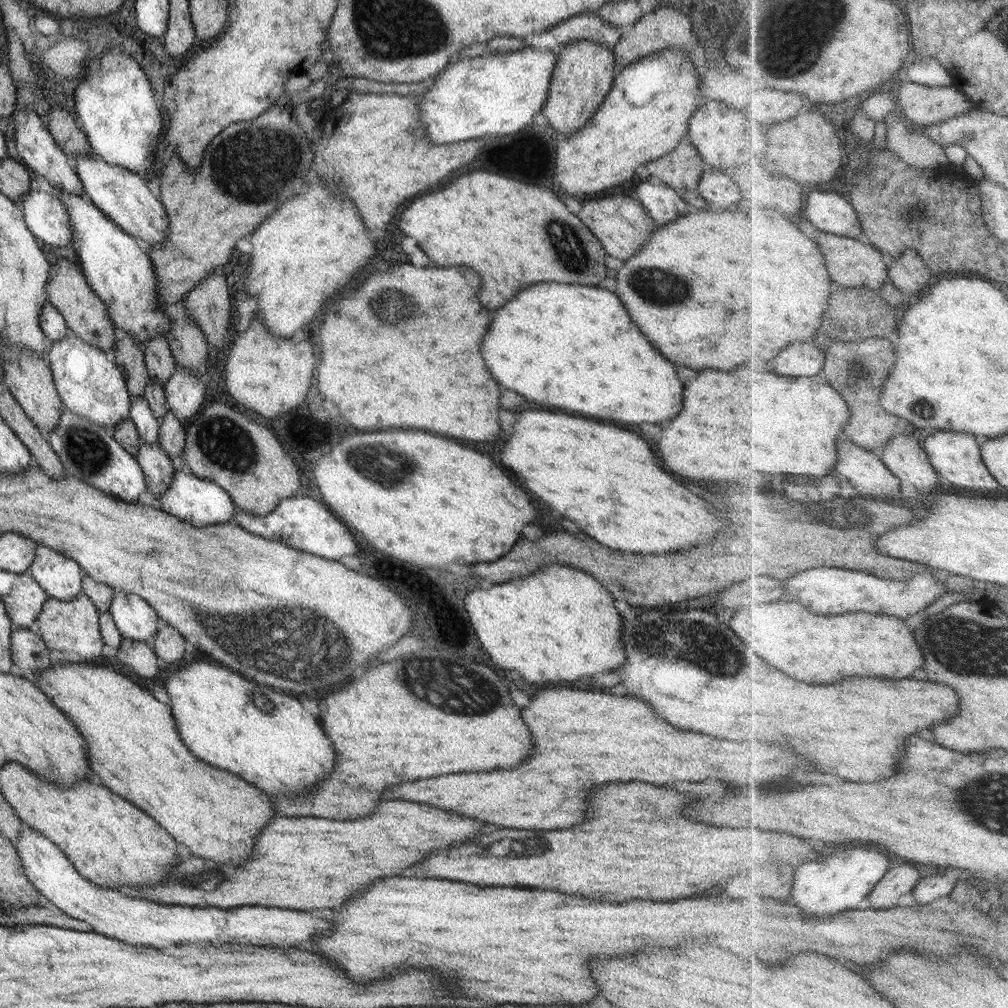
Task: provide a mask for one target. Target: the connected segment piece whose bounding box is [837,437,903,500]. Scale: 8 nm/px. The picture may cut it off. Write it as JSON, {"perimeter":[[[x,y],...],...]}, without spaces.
{"perimeter":[[[840,438],[837,471],[848,477],[861,496],[889,500],[902,492],[903,480],[894,474],[883,457],[849,438]]]}

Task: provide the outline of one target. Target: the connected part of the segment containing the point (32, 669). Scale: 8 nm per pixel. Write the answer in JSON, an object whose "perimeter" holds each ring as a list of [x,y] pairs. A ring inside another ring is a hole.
{"perimeter":[[[14,628],[11,632],[12,662],[20,666],[22,676],[34,676],[52,667],[57,656],[46,647],[44,639],[28,628]]]}

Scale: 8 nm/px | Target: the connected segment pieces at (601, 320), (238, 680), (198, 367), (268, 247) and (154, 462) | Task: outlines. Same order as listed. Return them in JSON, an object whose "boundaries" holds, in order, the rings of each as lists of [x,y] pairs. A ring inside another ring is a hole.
{"boundaries":[[[[550,282],[528,286],[494,312],[492,324],[482,338],[482,358],[504,388],[522,394],[530,402],[560,408],[574,416],[626,424],[658,424],[682,410],[684,386],[676,376],[676,366],[646,340],[618,296],[602,288]]],[[[192,662],[166,680],[166,690],[172,702],[178,734],[190,752],[216,768],[224,768],[226,772],[248,780],[266,794],[300,792],[324,778],[334,766],[336,754],[318,718],[304,710],[296,698],[280,694],[268,685],[260,686],[252,680],[246,680],[224,666]]],[[[168,305],[162,312],[170,318],[167,332],[168,345],[176,359],[175,367],[182,365],[190,371],[205,371],[204,364],[210,358],[211,346],[206,343],[206,336],[192,315],[180,305]]],[[[322,182],[312,184],[308,192],[284,202],[274,212],[274,216],[264,220],[258,230],[247,236],[247,240],[252,243],[253,253],[244,280],[246,294],[258,301],[254,314],[262,320],[267,330],[272,332],[273,336],[286,339],[292,339],[300,328],[310,324],[314,316],[324,308],[324,304],[332,298],[332,294],[340,292],[342,286],[352,280],[358,268],[366,266],[366,262],[374,256],[374,242],[368,238],[368,232],[360,214],[356,212],[356,206],[326,192]]],[[[154,441],[154,445],[140,445],[135,457],[144,471],[146,491],[158,497],[164,489],[170,486],[174,476],[175,469],[170,455],[162,449],[158,441]]]]}

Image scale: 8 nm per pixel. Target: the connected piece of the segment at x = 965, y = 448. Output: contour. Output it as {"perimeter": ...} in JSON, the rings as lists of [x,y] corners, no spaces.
{"perimeter":[[[936,430],[932,431],[927,440],[925,448],[931,456],[932,464],[935,464],[936,470],[954,485],[972,490],[972,492],[980,492],[980,494],[988,494],[988,492],[1000,488],[1001,482],[988,468],[983,456],[983,447],[978,444],[975,434]]]}

